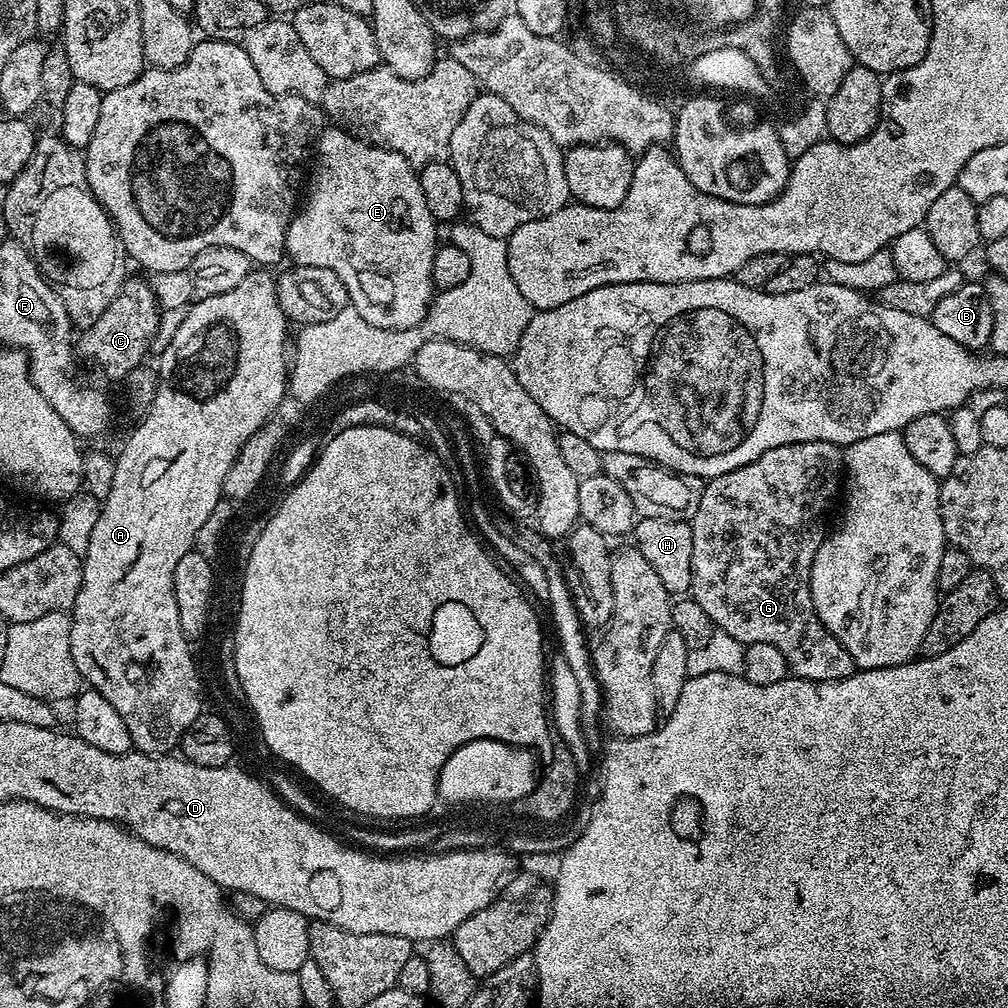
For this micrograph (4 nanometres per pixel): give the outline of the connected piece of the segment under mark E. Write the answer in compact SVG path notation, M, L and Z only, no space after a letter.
M328 126L316 137L314 163L310 168L310 179L306 184L306 192L307 188L308 197L305 200L303 197L302 207L293 215L291 222L288 223L288 237L284 246L290 260L292 256L291 263L296 266L322 266L326 270L334 270L334 274L338 274L338 278L342 278L342 286L346 286L351 307L355 308L362 318L366 318L366 322L370 322L370 326L378 326L395 332L416 327L423 320L429 303L434 296L432 263L436 257L438 247L438 239L436 240L438 224L430 214L430 206L426 206L426 197L422 194L422 186L420 185L417 169L407 158L394 150L378 144L370 144L368 141L360 139L359 136L351 136L342 128Z

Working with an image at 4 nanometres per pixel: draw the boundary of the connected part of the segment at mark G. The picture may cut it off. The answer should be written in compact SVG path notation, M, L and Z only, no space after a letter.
M815 440L814 442L774 446L770 450L766 450L766 454L754 458L754 462L750 462L738 470L730 470L730 474L711 477L705 483L702 502L698 502L698 510L694 510L690 521L694 534L691 599L696 600L698 606L702 606L702 610L706 610L706 614L710 614L712 623L716 625L719 631L730 634L730 638L734 638L740 644L747 646L754 642L770 642L770 646L775 646L782 653L782 658L786 658L789 673L802 680L845 680L858 671L854 658L846 650L846 646L842 646L842 642L838 642L838 638L834 638L834 634L830 634L830 630L826 630L826 626L818 618L818 614L814 610L812 591L810 590L810 574L812 573L814 554L820 548L820 544L826 535L824 519L828 516L828 507L831 506L836 491L838 491L838 496L841 488L841 445Z

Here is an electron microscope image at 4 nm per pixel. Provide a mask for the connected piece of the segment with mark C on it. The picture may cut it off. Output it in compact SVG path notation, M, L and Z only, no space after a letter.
M132 278L125 279L120 293L106 307L105 313L92 326L79 333L80 341L77 339L74 344L75 355L79 359L81 356L90 367L97 368L100 372L108 372L110 379L124 382L132 370L145 363L144 355L149 355L160 316L161 309L157 305L155 294L152 293L149 283L132 280Z

